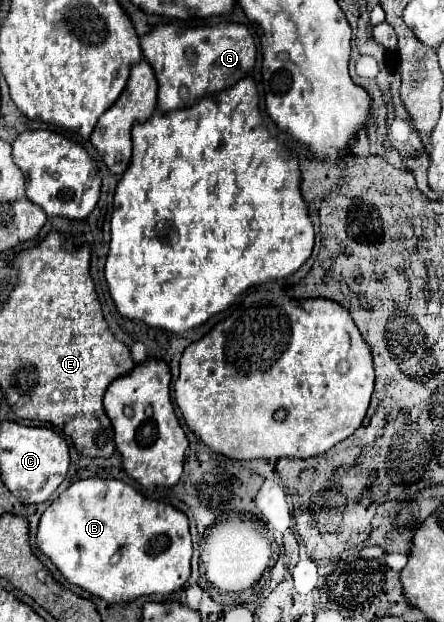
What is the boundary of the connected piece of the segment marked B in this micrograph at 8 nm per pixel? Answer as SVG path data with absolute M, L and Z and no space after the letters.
M114 478L70 484L40 516L36 546L70 584L108 604L126 604L142 596L166 600L190 578L192 542L186 514L152 502Z

